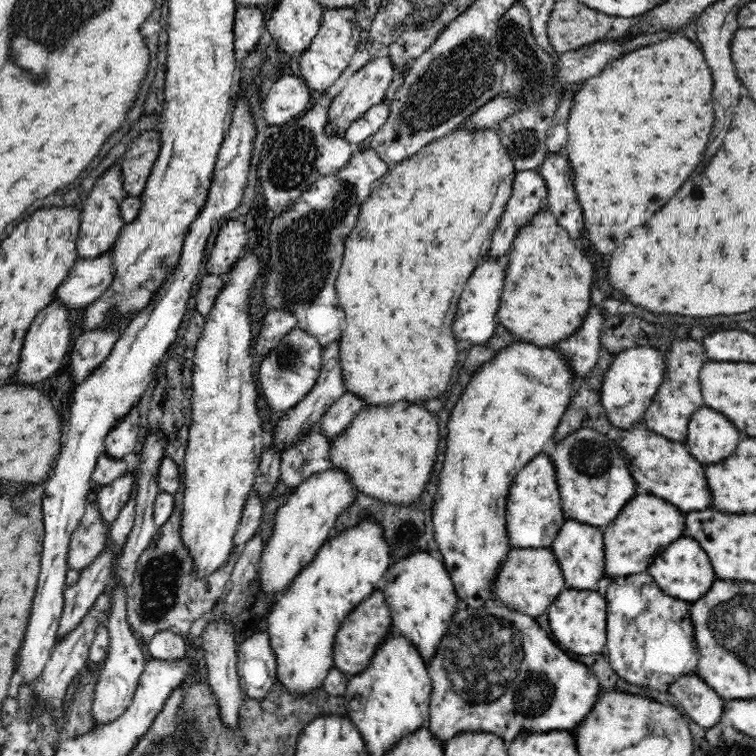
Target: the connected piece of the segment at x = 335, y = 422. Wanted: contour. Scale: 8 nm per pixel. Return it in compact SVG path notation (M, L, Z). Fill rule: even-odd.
M344 393L340 400L330 406L323 416L319 431L330 441L334 436L342 434L351 424L355 415L363 410L363 400L352 393Z

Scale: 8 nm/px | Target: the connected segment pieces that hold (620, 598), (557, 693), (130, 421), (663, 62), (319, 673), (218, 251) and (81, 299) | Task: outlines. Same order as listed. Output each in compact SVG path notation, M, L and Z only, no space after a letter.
M648 572L615 576L606 593L608 660L614 672L636 686L668 690L680 676L694 674L700 658L690 620L690 604L666 596Z
M491 599L480 610L466 607L456 611L442 643L427 665L432 683L427 723L429 731L443 743L460 732L491 732L499 736L506 747L524 732L572 732L596 704L600 684L592 669L572 660L569 654L550 640L535 617L514 611L500 600Z
M136 407L105 438L105 453L120 460L134 453L140 433L140 413Z
M672 36L664 42L640 48L636 52L626 54L624 58L616 60L614 64L609 63L598 76L592 76L583 82L582 88L579 87L573 97L574 104L570 108L570 118L566 122L568 126L568 142L564 146L568 160L572 164L574 170L574 188L578 194L578 202L582 206L582 214L584 214L584 228L586 228L586 238L594 244L598 254L608 254L614 252L624 238L630 236L632 228L646 224L656 210L660 210L674 194L676 190L682 188L682 184L690 178L690 174L700 166L702 156L706 152L706 144L714 126L714 110L712 110L712 74L710 68L702 56L702 52L696 48L694 42L690 42L684 36Z
M362 518L360 524L340 532L333 533L316 556L294 577L290 586L281 592L271 606L267 615L270 646L273 648L277 662L277 680L290 694L310 694L316 688L321 688L324 678L334 667L334 644L336 632L346 616L374 591L381 589L385 579L384 572L390 568L390 550L384 544L382 528L372 518Z
M238 220L225 221L217 231L215 245L206 263L207 274L228 274L248 244L248 228Z
M112 250L93 259L78 258L66 280L56 288L54 299L58 299L68 311L86 308L110 288L114 280Z

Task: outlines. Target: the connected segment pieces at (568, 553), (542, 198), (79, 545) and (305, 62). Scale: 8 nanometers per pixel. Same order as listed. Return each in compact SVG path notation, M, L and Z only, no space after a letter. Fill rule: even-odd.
M565 520L550 546L564 575L565 588L574 590L598 590L598 582L604 577L604 537L601 528Z
M538 170L516 171L513 191L492 236L490 254L504 257L512 248L520 228L544 210L549 210L548 189L544 177Z
M97 501L86 504L85 515L74 529L69 540L67 563L69 568L81 571L86 568L109 542L110 524L102 520Z
M353 7L326 9L314 40L311 40L310 46L299 56L300 76L308 88L324 93L337 81L341 81L342 72L350 64L352 55L360 48L362 37Z

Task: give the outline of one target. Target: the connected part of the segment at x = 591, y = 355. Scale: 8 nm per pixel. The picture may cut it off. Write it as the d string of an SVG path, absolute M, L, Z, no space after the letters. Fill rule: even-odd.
M592 304L580 332L556 346L566 358L572 358L570 364L572 364L574 375L579 380L582 378L582 374L586 375L592 371L599 360L601 347L599 338L605 318L606 314L602 316L600 310Z

